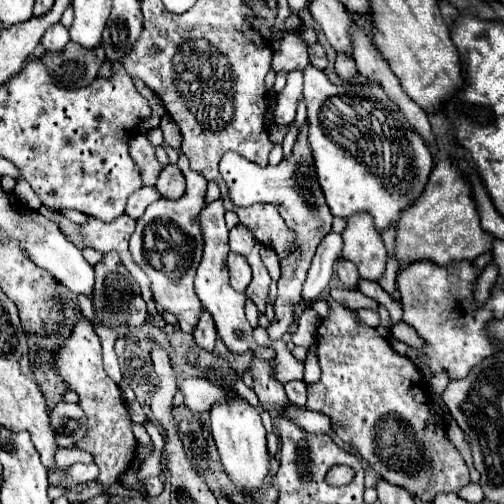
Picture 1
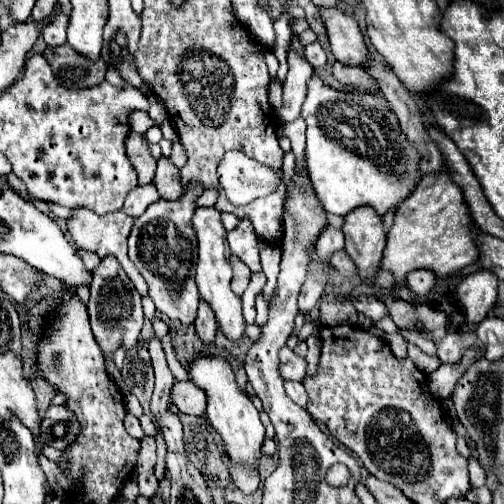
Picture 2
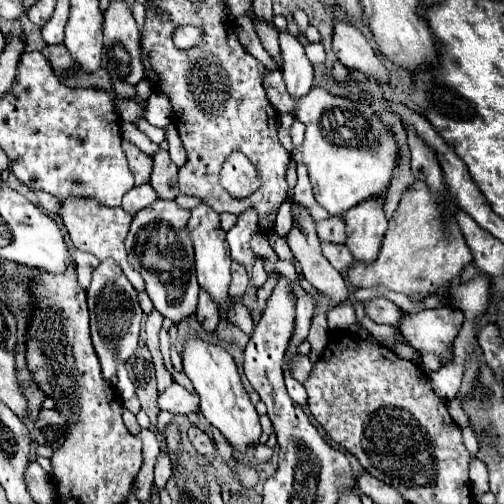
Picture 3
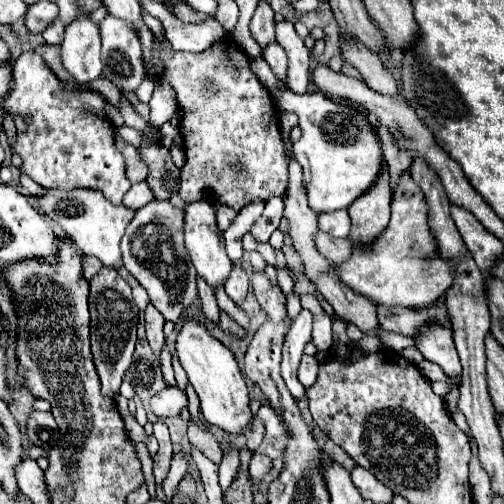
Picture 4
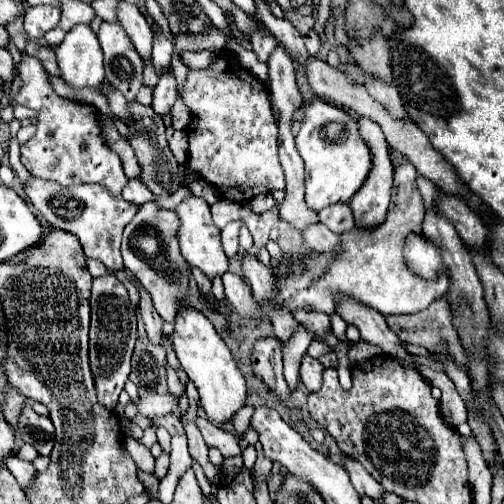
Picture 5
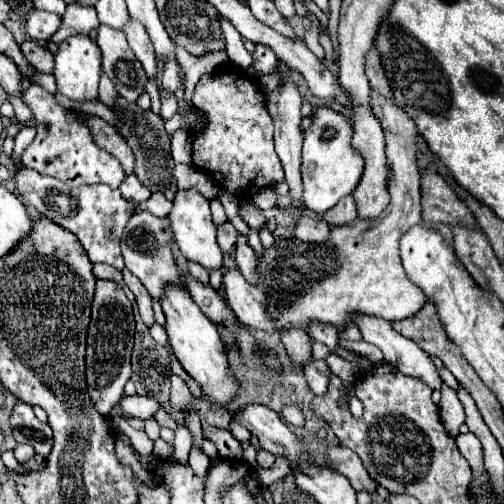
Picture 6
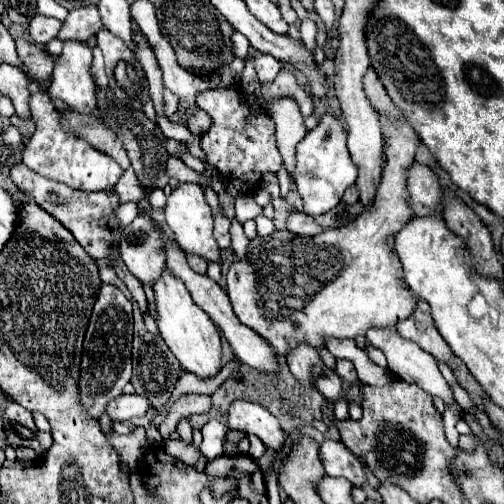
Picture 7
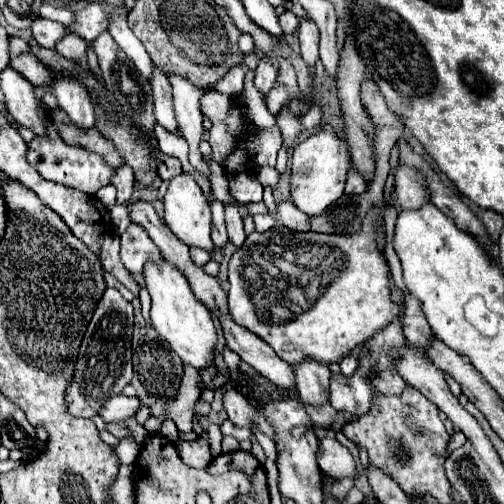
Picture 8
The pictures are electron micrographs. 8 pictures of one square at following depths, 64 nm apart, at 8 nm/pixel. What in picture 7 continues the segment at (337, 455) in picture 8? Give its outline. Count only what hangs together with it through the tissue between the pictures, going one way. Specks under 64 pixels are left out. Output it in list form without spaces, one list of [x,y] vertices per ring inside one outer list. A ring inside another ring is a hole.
[[[324,440],[324,444],[320,446],[320,460],[326,468],[326,474],[344,476],[356,488],[362,488],[366,484],[366,474],[360,460],[348,448],[344,448],[342,442]]]

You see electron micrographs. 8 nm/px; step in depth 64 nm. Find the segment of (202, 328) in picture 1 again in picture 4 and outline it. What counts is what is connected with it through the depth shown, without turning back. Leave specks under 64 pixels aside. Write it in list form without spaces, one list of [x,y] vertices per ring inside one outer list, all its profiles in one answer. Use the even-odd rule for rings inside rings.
[[[198,280],[198,296],[202,300],[202,314],[204,314],[204,318],[208,318],[212,324],[218,324],[220,308],[216,304],[214,292],[208,288],[208,284],[204,284],[204,280]]]

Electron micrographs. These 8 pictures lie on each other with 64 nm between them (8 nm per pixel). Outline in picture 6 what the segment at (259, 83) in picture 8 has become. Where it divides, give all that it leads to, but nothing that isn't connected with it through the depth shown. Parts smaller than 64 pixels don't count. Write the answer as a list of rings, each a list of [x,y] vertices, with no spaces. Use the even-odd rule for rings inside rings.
[[[256,44],[252,56],[254,56],[254,64],[256,64],[256,68],[260,68],[262,74],[272,74],[272,72],[276,70],[276,62],[278,62],[278,58],[276,58],[276,54],[272,52],[270,46]]]

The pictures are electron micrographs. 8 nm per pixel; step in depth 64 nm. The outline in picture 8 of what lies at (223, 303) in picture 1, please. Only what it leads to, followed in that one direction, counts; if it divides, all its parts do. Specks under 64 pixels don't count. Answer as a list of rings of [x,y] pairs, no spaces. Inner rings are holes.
[[[176,176],[172,178],[168,192],[164,196],[164,222],[172,232],[176,232],[178,240],[182,240],[186,246],[196,246],[206,252],[214,250],[214,244],[210,240],[212,230],[212,216],[210,216],[210,204],[204,198],[200,186],[194,182],[192,176]]]

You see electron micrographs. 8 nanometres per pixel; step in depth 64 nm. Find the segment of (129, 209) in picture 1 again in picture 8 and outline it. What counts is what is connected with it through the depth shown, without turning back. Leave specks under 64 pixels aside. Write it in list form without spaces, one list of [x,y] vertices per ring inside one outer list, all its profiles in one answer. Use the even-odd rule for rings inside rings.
[[[130,166],[118,168],[118,170],[116,170],[116,176],[112,178],[112,184],[114,184],[116,190],[118,190],[116,204],[126,204],[126,202],[132,198],[132,194],[134,194],[134,184],[136,184],[132,168],[130,168]]]

